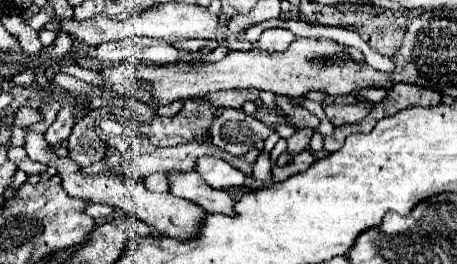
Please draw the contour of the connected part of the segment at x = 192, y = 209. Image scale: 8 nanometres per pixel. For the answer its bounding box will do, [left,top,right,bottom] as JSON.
[25,128,209,242]

